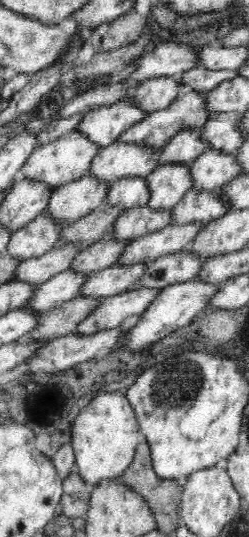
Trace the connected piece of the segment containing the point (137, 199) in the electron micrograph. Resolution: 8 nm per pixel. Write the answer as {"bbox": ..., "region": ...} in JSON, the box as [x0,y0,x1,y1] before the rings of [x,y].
{"bbox":[107,177,149,208],"region":[[[121,177],[112,181],[107,205],[125,205],[125,208],[147,205],[149,185],[146,177]]]}

